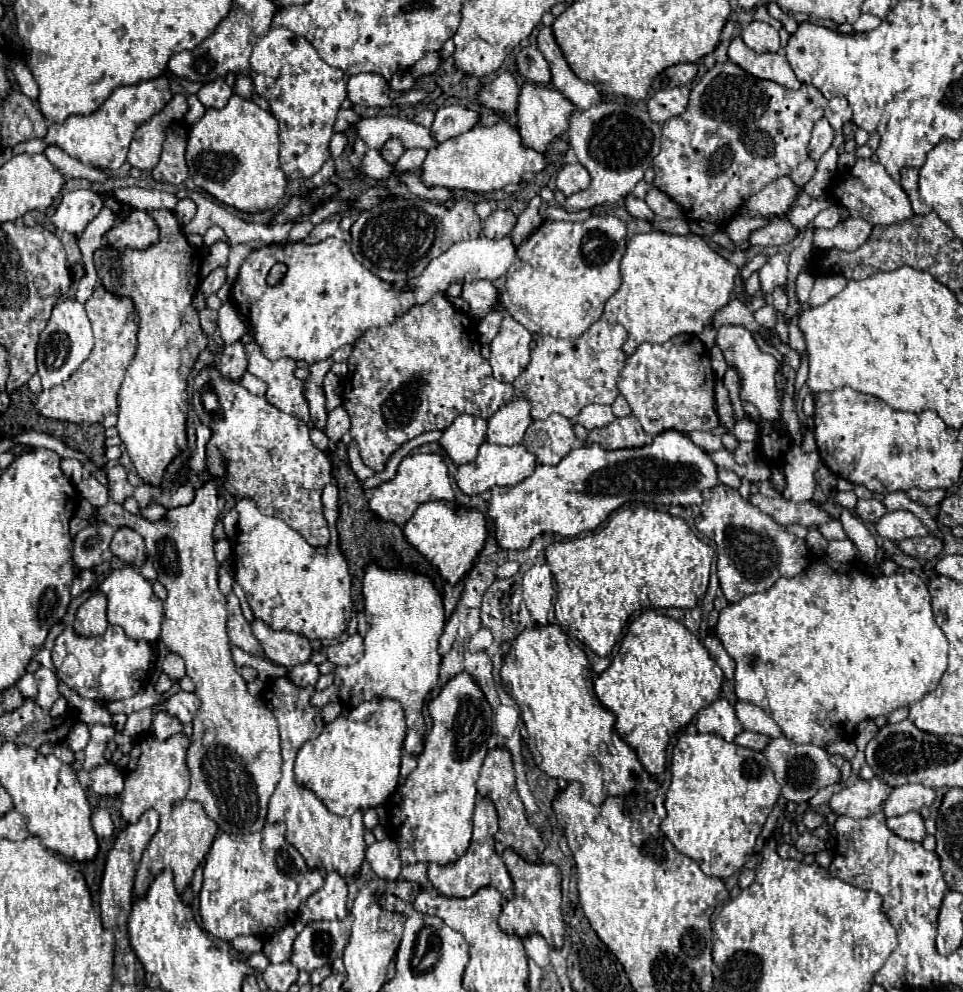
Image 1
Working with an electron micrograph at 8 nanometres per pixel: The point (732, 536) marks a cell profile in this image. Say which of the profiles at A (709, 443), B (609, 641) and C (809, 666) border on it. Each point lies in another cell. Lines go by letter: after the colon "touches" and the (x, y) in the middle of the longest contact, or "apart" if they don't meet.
A: apart
B: touches (706, 540)
C: touches (773, 583)

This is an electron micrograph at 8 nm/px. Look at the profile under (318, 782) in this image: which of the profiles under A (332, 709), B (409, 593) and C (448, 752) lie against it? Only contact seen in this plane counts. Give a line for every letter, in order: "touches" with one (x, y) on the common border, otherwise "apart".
A: touches (335, 719)
B: touches (401, 706)
C: touches (392, 793)

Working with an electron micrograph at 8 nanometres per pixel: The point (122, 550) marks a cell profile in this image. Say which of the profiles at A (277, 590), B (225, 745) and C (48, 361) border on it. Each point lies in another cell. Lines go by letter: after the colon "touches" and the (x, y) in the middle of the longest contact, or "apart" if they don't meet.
A: apart
B: touches (137, 534)
C: apart

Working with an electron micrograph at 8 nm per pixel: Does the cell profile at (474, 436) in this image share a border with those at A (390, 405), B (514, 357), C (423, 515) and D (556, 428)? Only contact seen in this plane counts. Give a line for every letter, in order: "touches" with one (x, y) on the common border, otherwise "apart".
A: touches (467, 414)
B: apart
C: apart
D: apart

